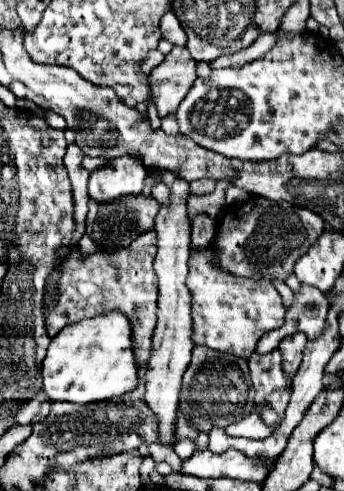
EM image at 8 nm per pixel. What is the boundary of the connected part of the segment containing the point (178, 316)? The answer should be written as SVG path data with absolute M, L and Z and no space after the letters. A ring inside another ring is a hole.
M179 180L171 186L171 204L161 208L155 218L155 230L159 236L157 256L153 268L159 276L159 310L157 310L157 328L153 334L153 354L149 358L147 372L147 392L145 400L155 412L161 426L161 442L171 442L171 424L175 424L175 412L179 404L179 390L183 372L191 360L191 294L185 286L187 278L187 260L191 244L191 226L187 220L185 198L191 194L189 184Z

